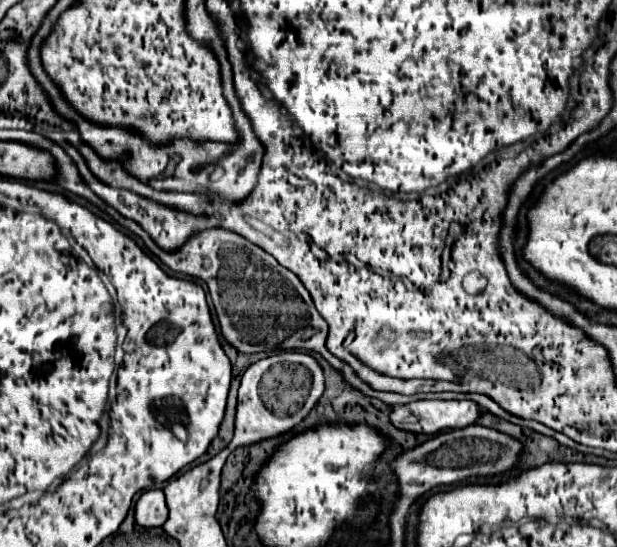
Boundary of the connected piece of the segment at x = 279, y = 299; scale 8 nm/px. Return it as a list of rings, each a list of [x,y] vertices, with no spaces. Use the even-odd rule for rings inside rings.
[[[56,145],[56,151],[52,151],[56,165],[60,169],[60,177],[56,177],[56,181],[70,193],[84,197],[86,201],[98,205],[102,211],[106,211],[114,221],[118,221],[122,227],[130,229],[132,233],[136,233],[146,247],[162,261],[166,263],[172,271],[190,275],[190,277],[200,277],[208,283],[210,287],[210,295],[212,295],[212,303],[216,307],[218,313],[218,321],[220,321],[220,329],[222,335],[226,337],[226,341],[236,347],[240,353],[270,353],[270,351],[290,351],[290,349],[308,349],[308,351],[318,351],[334,369],[342,371],[344,379],[360,389],[362,393],[376,397],[388,405],[404,405],[416,399],[472,399],[476,401],[482,409],[514,423],[514,415],[506,413],[494,399],[482,395],[482,393],[416,393],[416,395],[400,395],[400,393],[388,393],[388,391],[376,391],[372,389],[368,383],[364,383],[350,365],[346,365],[342,359],[334,357],[328,349],[326,349],[326,333],[328,333],[328,325],[326,321],[320,317],[318,309],[314,307],[314,301],[308,293],[308,289],[302,285],[302,281],[288,269],[284,269],[282,265],[278,265],[278,261],[270,255],[266,255],[264,249],[260,249],[258,245],[250,245],[250,241],[244,241],[242,235],[222,229],[222,227],[210,227],[210,229],[202,229],[198,233],[192,233],[190,239],[184,243],[182,249],[174,251],[174,253],[166,253],[162,247],[158,247],[158,243],[136,223],[130,221],[126,217],[122,217],[118,211],[110,209],[110,205],[106,205],[96,193],[92,193],[92,189],[82,181],[76,163],[68,157],[68,153]]]

